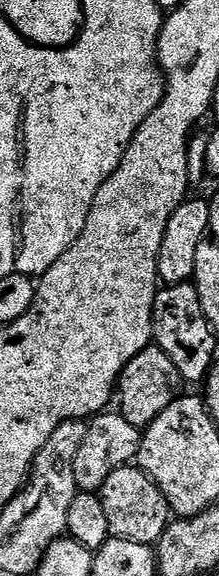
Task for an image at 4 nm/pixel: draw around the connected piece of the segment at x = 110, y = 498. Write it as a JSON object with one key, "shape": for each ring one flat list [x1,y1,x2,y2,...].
{"shape":[[129,465,117,469,103,483,100,496,104,503,104,512,108,514,111,537,154,545,170,526,172,514,168,499,164,499,160,487,156,487,154,480,141,467]]}

